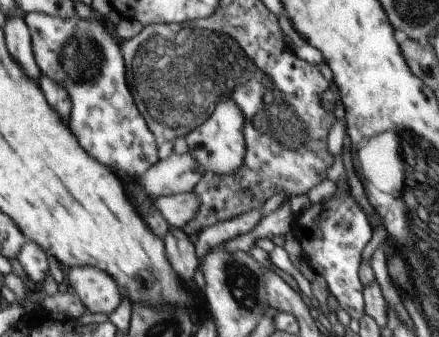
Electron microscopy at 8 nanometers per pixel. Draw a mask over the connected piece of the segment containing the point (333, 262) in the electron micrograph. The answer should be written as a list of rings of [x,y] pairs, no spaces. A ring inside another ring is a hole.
[[[336,182],[338,193],[329,199],[321,199],[305,212],[294,215],[291,233],[298,239],[301,246],[302,259],[308,261],[317,274],[326,281],[328,291],[336,298],[338,306],[348,313],[350,318],[359,319],[362,316],[362,284],[358,282],[360,252],[372,236],[362,209],[353,201],[348,185]]]

